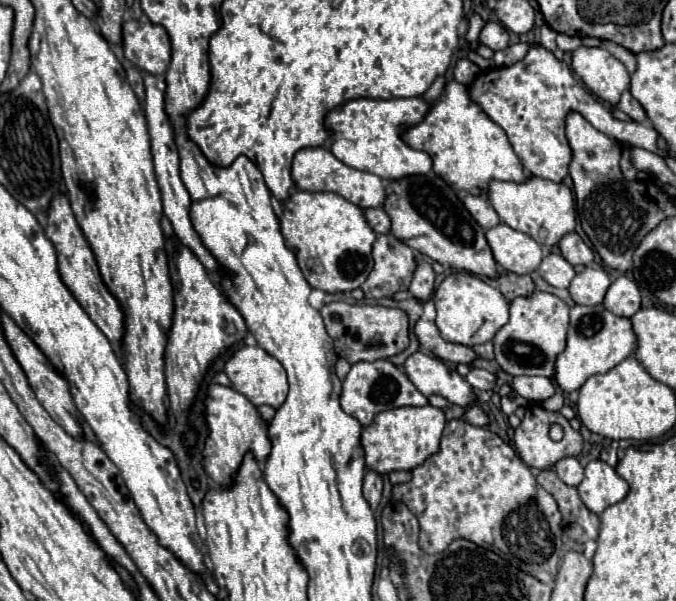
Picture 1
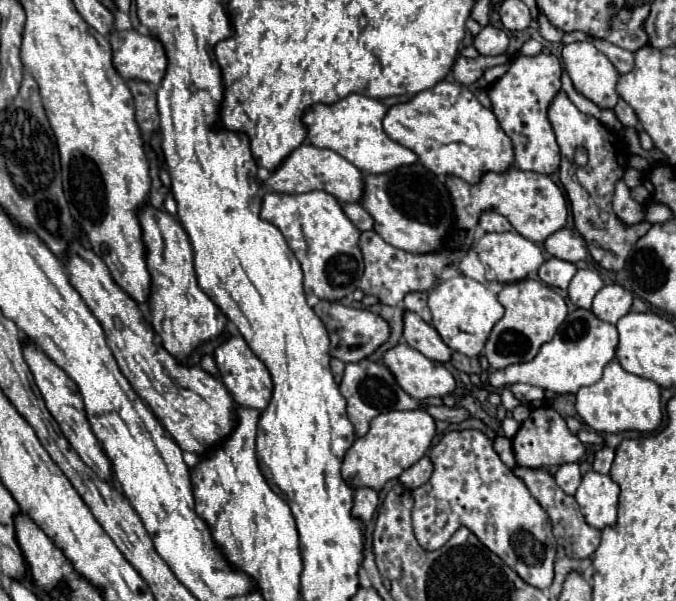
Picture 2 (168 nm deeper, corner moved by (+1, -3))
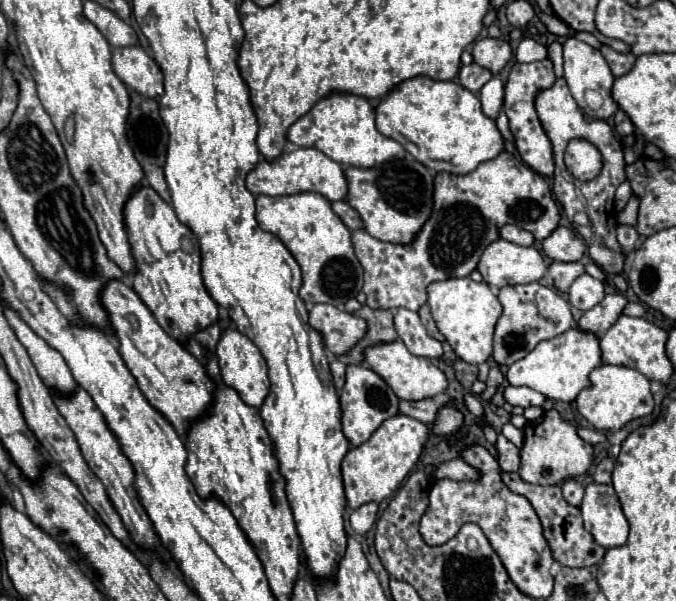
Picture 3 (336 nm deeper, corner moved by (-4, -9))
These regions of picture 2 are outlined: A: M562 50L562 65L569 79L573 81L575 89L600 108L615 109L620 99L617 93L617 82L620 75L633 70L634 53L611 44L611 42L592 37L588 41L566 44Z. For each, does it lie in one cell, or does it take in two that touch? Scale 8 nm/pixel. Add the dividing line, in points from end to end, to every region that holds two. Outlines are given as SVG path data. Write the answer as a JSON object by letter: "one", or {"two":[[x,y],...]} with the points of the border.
{"A":{"two":[[588,41],[610,61],[620,74]]}}

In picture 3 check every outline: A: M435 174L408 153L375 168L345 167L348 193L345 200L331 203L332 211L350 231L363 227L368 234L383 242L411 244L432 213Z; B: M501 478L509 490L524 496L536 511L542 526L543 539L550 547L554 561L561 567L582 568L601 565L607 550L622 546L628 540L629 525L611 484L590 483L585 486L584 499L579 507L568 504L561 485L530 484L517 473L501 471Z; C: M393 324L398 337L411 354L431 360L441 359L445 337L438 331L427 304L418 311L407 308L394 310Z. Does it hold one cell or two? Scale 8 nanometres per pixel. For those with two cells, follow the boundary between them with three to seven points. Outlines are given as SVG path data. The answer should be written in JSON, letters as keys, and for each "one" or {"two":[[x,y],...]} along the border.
{"A":{"two":[[344,201],[357,213],[363,226]]},"B":{"two":[[579,507],[583,527],[606,550]]},"C":{"two":[[417,311],[425,331],[441,343]]}}

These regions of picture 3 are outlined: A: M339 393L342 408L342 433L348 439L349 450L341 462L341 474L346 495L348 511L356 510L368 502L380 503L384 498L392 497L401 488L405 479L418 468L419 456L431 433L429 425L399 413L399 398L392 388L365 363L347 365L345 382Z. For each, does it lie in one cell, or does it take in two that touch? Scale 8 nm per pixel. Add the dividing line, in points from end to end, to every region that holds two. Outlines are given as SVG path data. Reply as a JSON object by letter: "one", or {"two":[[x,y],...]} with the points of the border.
{"A":{"two":[[399,413],[388,417],[361,444],[350,447]]}}

